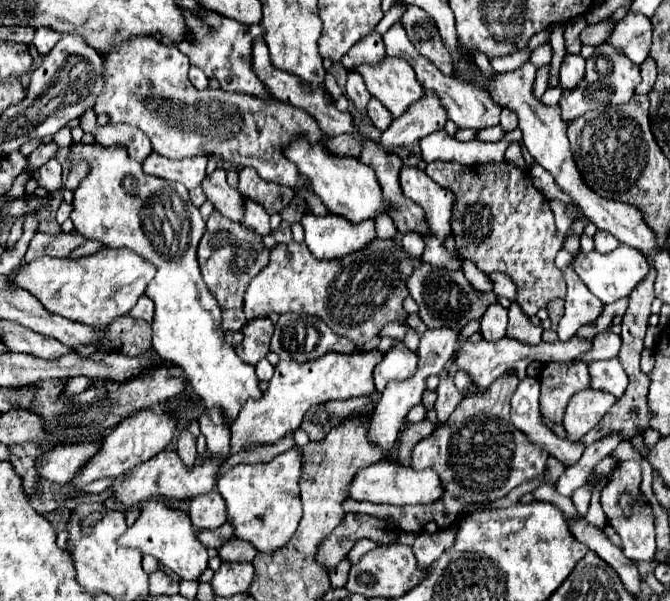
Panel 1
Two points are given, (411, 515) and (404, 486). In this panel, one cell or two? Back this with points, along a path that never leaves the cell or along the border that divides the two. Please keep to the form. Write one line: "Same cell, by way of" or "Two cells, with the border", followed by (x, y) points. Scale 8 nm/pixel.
Two cells, with the border (368, 502), (406, 507), (407, 505), (426, 505), (441, 500), (441, 497), (444, 495), (444, 485), (440, 475), (432, 469), (419, 471), (411, 467)

